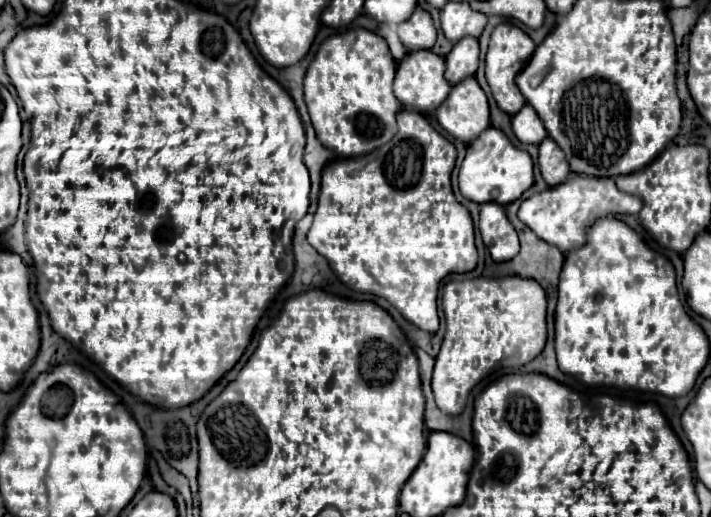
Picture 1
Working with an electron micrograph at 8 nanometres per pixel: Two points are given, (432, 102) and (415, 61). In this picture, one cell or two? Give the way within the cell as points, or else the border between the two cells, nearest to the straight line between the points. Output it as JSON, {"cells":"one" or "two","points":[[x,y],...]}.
{"cells":"one","points":[[420,92]]}

